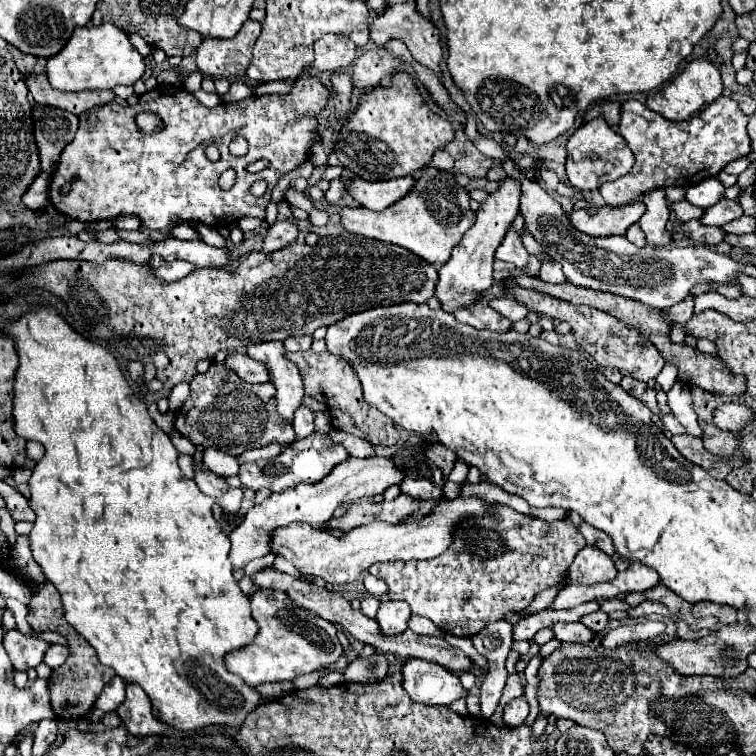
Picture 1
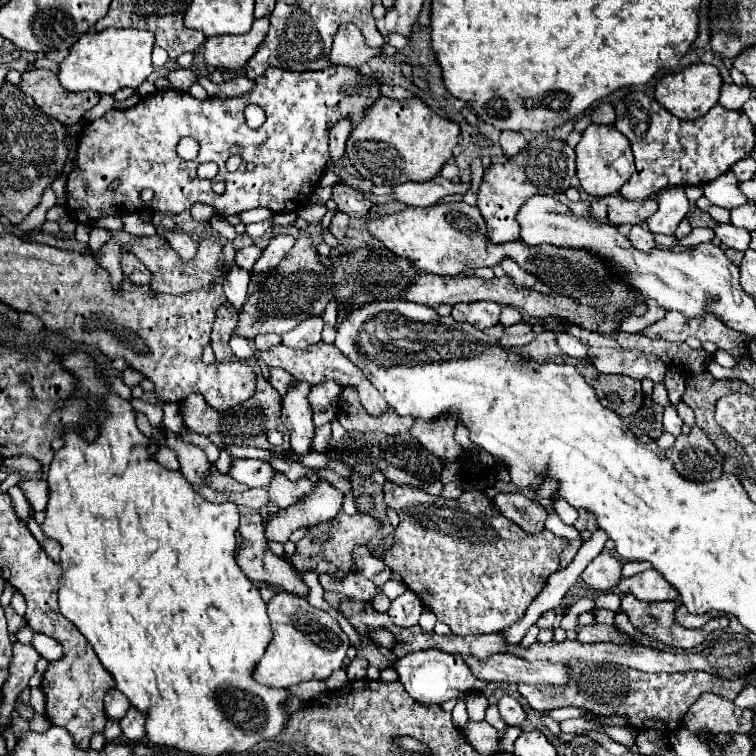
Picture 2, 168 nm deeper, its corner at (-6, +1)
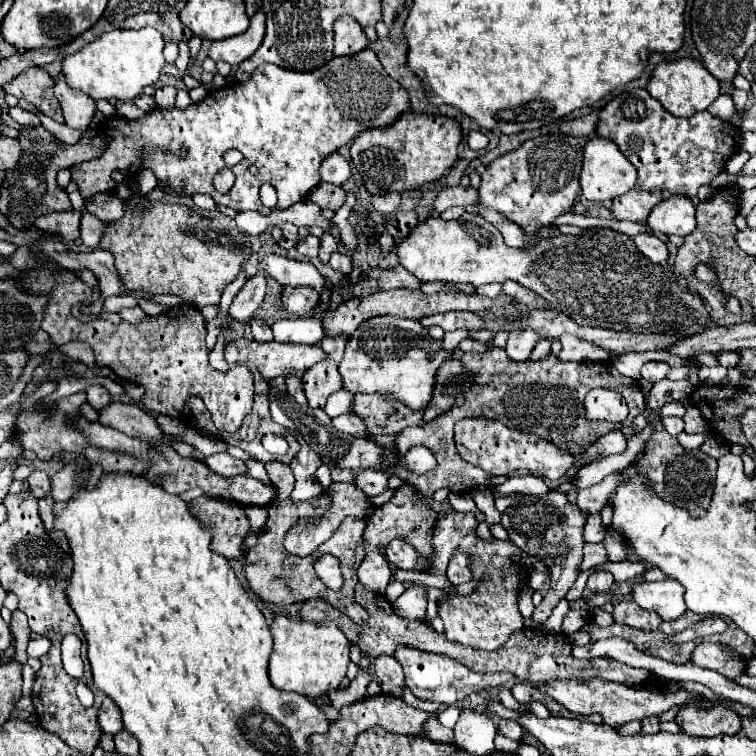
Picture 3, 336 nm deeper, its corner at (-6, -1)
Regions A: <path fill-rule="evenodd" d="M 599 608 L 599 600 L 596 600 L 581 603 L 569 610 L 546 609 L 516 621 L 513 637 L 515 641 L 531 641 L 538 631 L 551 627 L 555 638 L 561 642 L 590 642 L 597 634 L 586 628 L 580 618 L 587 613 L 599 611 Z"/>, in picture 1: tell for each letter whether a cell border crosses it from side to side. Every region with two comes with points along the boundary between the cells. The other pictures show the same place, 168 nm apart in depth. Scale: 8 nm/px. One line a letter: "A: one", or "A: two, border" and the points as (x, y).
A: two, border (579, 622), (559, 621), (554, 622), (550, 626)

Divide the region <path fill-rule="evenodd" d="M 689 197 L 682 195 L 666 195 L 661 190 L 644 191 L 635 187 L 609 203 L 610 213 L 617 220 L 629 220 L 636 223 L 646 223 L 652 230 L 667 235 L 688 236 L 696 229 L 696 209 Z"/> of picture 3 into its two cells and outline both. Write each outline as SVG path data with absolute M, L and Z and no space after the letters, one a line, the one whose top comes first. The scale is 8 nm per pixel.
M635 187L609 203L610 213L617 220L629 220L636 223L646 223L650 211L656 204L665 200L666 194L661 190L644 191Z
M666 195L650 211L646 224L665 235L688 236L697 226L696 209L690 200L682 195Z

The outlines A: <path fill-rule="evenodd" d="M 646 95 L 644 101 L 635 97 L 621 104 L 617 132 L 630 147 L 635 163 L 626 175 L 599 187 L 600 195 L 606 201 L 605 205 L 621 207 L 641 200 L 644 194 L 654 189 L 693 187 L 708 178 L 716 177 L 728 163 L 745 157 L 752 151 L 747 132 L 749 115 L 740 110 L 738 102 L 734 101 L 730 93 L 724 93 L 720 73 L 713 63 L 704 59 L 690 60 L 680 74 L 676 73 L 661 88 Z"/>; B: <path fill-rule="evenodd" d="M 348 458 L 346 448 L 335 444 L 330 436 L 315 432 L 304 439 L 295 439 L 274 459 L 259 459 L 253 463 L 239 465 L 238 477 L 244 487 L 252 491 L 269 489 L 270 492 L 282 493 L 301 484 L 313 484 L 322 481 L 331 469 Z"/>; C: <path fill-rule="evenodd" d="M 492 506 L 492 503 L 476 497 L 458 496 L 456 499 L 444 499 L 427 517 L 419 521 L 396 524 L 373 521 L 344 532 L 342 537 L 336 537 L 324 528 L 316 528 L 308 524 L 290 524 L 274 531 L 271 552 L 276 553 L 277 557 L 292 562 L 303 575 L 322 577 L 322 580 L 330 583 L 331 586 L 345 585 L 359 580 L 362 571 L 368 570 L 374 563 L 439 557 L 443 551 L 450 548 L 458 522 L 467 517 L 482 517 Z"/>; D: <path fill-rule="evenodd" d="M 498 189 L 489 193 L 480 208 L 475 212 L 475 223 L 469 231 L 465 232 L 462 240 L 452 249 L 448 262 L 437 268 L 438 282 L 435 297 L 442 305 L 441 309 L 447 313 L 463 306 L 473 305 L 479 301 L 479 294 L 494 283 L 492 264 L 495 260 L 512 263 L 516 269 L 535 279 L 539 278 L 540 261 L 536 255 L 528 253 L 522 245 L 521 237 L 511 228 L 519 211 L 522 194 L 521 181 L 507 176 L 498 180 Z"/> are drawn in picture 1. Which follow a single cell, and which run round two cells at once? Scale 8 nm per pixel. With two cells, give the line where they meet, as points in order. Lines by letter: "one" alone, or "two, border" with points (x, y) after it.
A: two, border (724, 93), (720, 94), (694, 116), (679, 121), (670, 120), (655, 112), (644, 101)
B: one
C: one
D: two, border (510, 227), (495, 249), (493, 254), (495, 257)

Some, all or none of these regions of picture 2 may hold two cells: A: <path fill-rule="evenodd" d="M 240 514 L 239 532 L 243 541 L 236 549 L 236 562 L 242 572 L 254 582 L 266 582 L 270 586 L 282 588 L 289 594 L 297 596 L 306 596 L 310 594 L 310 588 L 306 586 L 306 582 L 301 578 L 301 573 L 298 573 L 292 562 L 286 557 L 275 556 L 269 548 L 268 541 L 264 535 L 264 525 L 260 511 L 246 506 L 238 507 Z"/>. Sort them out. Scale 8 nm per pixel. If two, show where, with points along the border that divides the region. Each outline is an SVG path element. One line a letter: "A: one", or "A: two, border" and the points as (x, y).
A: one

